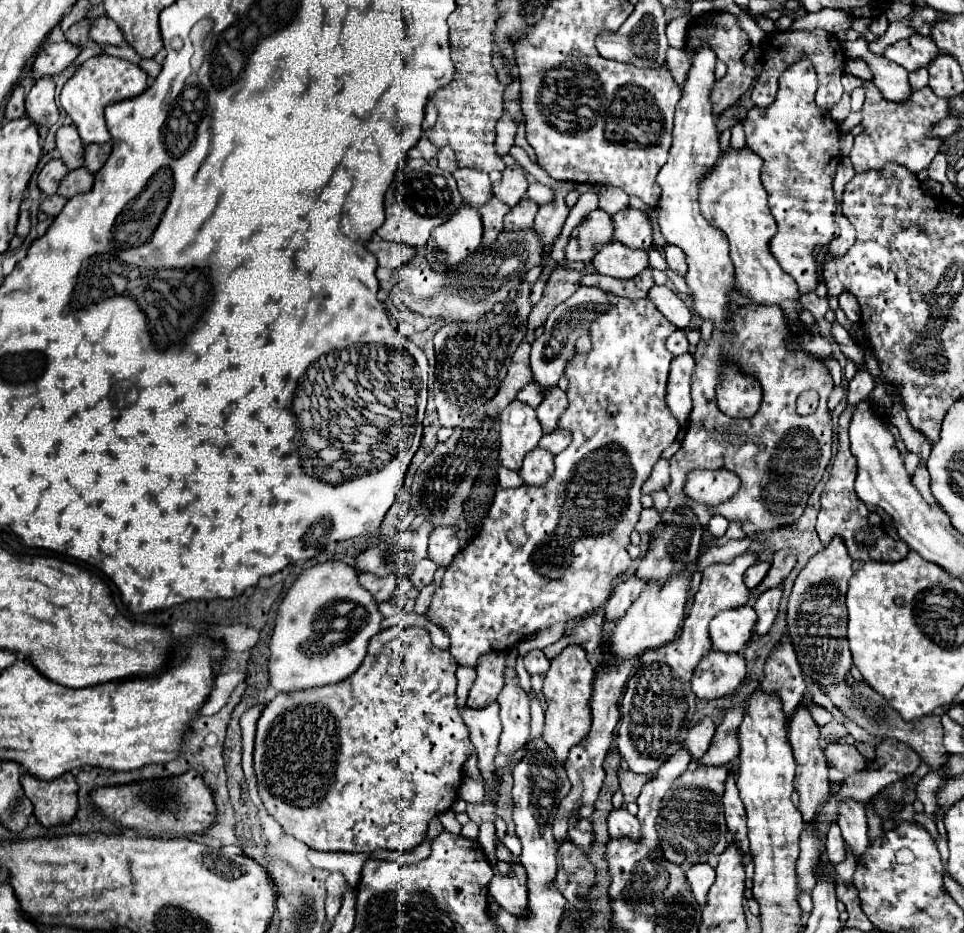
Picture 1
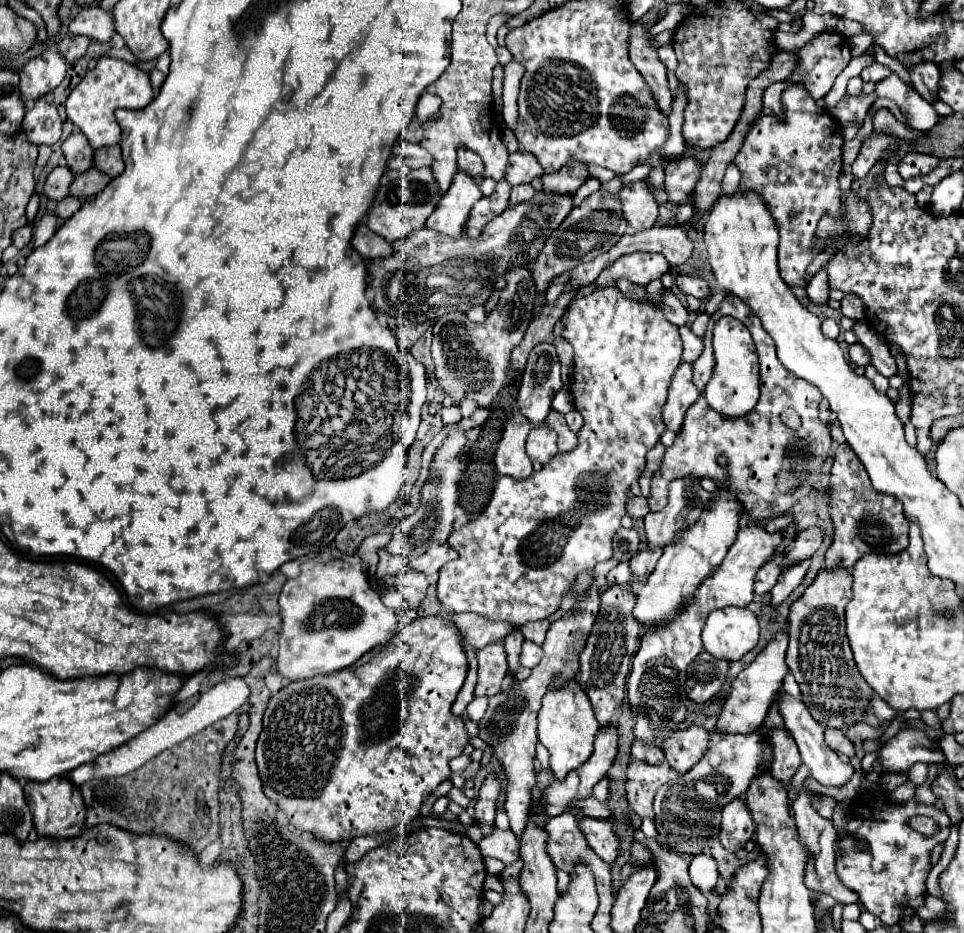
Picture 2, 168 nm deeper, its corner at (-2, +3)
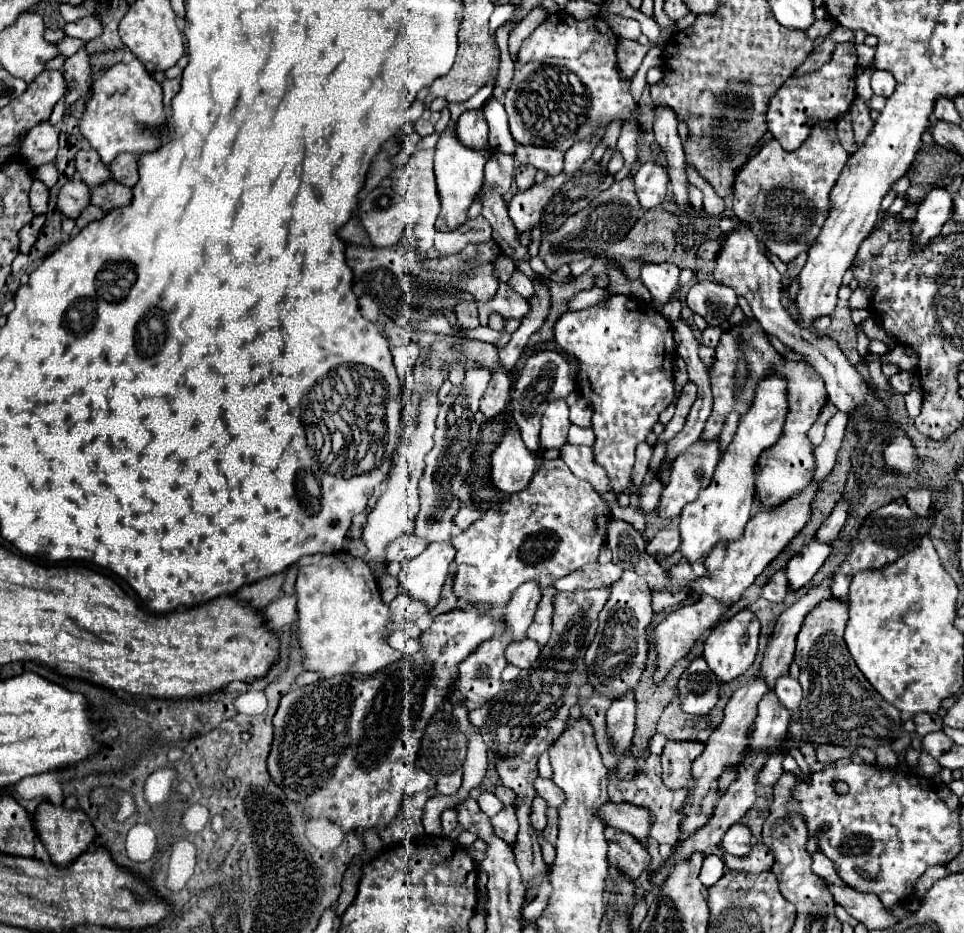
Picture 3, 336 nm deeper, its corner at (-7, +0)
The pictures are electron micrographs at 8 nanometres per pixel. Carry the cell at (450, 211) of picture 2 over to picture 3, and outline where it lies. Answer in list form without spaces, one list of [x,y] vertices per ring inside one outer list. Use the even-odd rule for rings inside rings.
[[[446,129],[436,145],[436,157],[434,157],[434,173],[436,173],[436,185],[440,189],[442,199],[442,211],[436,219],[438,231],[452,231],[468,221],[468,209],[476,201],[478,191],[484,181],[484,163],[488,161],[488,149],[484,151],[470,151],[464,145],[458,143],[452,129]]]

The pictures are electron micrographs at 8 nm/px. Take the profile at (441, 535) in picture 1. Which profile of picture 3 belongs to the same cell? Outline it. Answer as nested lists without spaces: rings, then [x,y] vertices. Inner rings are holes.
[[[448,541],[430,543],[428,549],[404,565],[400,583],[410,597],[422,599],[434,607],[440,599],[440,589],[446,581],[448,569],[456,557],[456,549]]]

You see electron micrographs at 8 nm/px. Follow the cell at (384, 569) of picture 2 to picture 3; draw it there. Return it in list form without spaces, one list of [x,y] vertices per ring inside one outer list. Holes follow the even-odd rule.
[[[406,533],[398,539],[394,539],[388,547],[386,547],[386,561],[398,561],[398,563],[406,563],[408,559],[416,557],[418,553],[422,553],[426,549],[426,541],[424,539],[416,539],[414,533]]]

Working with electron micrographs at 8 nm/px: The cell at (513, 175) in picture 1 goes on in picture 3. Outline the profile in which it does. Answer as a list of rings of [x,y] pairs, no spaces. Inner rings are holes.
[[[518,145],[514,151],[514,159],[520,165],[532,165],[538,171],[544,171],[546,175],[560,175],[564,153],[556,153],[556,149],[544,149],[534,145],[528,145],[528,147]]]

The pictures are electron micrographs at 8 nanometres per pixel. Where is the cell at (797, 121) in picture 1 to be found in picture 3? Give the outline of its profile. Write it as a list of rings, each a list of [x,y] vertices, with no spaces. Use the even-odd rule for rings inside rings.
[[[818,121],[816,125],[812,125],[808,139],[794,151],[782,149],[776,139],[766,141],[736,177],[734,215],[752,227],[756,237],[760,237],[760,241],[768,247],[772,255],[776,255],[784,263],[790,263],[796,255],[808,251],[812,241],[820,233],[820,225],[828,215],[828,193],[836,183],[836,177],[844,169],[848,157],[850,155],[844,151],[836,137],[836,121]]]

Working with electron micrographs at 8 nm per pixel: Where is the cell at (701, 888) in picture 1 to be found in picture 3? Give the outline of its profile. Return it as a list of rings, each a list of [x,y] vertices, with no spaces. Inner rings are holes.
[[[706,855],[700,869],[700,883],[704,887],[716,885],[724,875],[724,861],[718,855]]]

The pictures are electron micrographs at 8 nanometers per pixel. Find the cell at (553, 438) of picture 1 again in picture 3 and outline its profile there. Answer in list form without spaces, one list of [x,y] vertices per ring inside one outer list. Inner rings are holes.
[[[576,391],[566,397],[568,409],[570,409],[570,423],[578,427],[590,427],[590,417],[592,417],[592,405],[584,401]]]

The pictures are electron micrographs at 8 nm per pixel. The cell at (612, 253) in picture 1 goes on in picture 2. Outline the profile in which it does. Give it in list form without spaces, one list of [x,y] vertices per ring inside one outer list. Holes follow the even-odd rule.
[[[633,252],[617,258],[609,268],[605,268],[595,280],[595,286],[613,286],[617,278],[627,278],[637,286],[647,286],[651,280],[659,280],[667,272],[669,262],[661,254]]]

